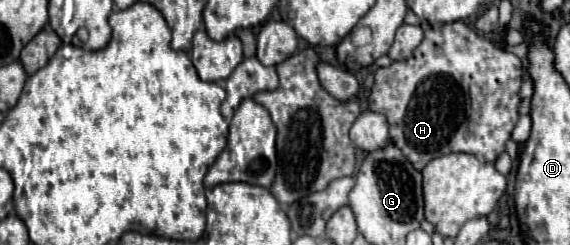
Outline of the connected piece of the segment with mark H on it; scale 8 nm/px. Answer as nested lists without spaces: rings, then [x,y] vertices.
[[[456,21],[424,31],[424,39],[414,49],[412,57],[378,69],[368,107],[388,117],[392,143],[402,149],[418,171],[422,171],[432,159],[448,153],[470,153],[480,161],[494,163],[504,151],[504,143],[510,139],[510,133],[518,121],[520,83],[522,61],[516,55],[494,47],[492,41],[478,35],[464,21]]]

